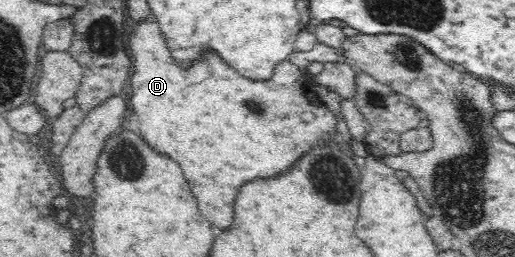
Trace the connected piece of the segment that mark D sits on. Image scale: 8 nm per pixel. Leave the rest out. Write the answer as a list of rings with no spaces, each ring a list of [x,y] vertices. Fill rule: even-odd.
[[[140,22],[130,35],[130,56],[134,64],[134,76],[130,78],[127,91],[130,95],[130,112],[138,116],[138,128],[146,144],[178,162],[182,168],[198,208],[218,228],[228,228],[234,220],[234,198],[242,184],[254,178],[272,178],[292,168],[298,158],[318,146],[337,146],[336,116],[317,100],[308,88],[305,76],[290,60],[279,62],[272,78],[266,81],[252,81],[240,76],[218,56],[206,52],[188,70],[178,68],[172,62],[170,50],[160,36],[156,22]]]

